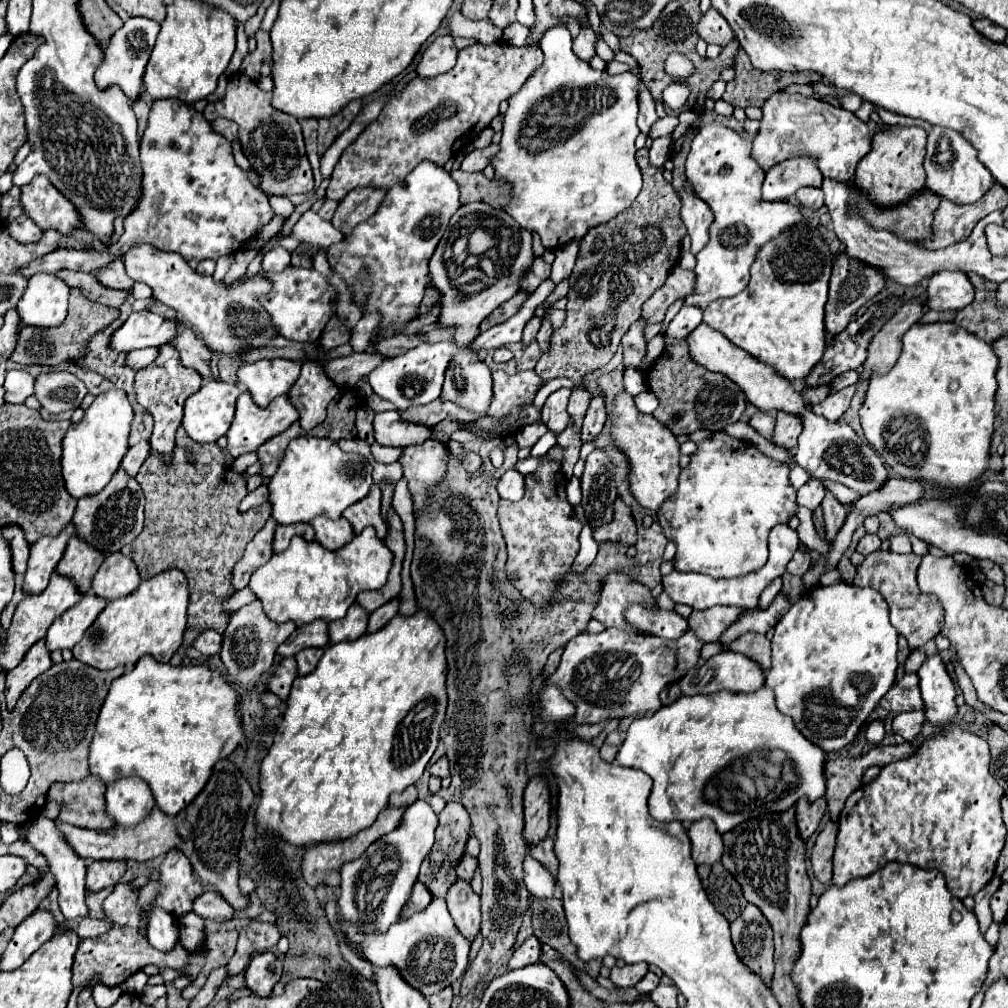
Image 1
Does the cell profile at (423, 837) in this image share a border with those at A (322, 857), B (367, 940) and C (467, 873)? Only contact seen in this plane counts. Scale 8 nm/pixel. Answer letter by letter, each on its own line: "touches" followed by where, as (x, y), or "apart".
A: touches (367, 848)
B: touches (363, 929)
C: apart

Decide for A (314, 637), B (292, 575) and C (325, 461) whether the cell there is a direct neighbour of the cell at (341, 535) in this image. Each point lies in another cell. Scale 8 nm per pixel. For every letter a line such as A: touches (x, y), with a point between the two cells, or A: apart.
A: apart
B: touches (332, 551)
C: touches (326, 517)

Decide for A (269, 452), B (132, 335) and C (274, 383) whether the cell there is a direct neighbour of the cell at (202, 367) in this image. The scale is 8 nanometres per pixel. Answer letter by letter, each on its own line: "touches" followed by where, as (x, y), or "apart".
A: apart
B: touches (178, 332)
C: apart

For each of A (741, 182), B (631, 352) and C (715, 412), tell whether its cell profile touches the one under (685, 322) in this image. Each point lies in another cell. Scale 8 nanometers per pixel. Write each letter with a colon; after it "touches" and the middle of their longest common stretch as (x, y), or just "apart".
A: touches (694, 305)
B: apart
C: touches (675, 337)

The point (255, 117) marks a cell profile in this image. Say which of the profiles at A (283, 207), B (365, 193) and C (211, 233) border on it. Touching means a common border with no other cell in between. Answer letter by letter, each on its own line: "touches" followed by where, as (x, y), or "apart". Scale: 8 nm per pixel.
A: touches (279, 195)
B: apart
C: touches (263, 190)

